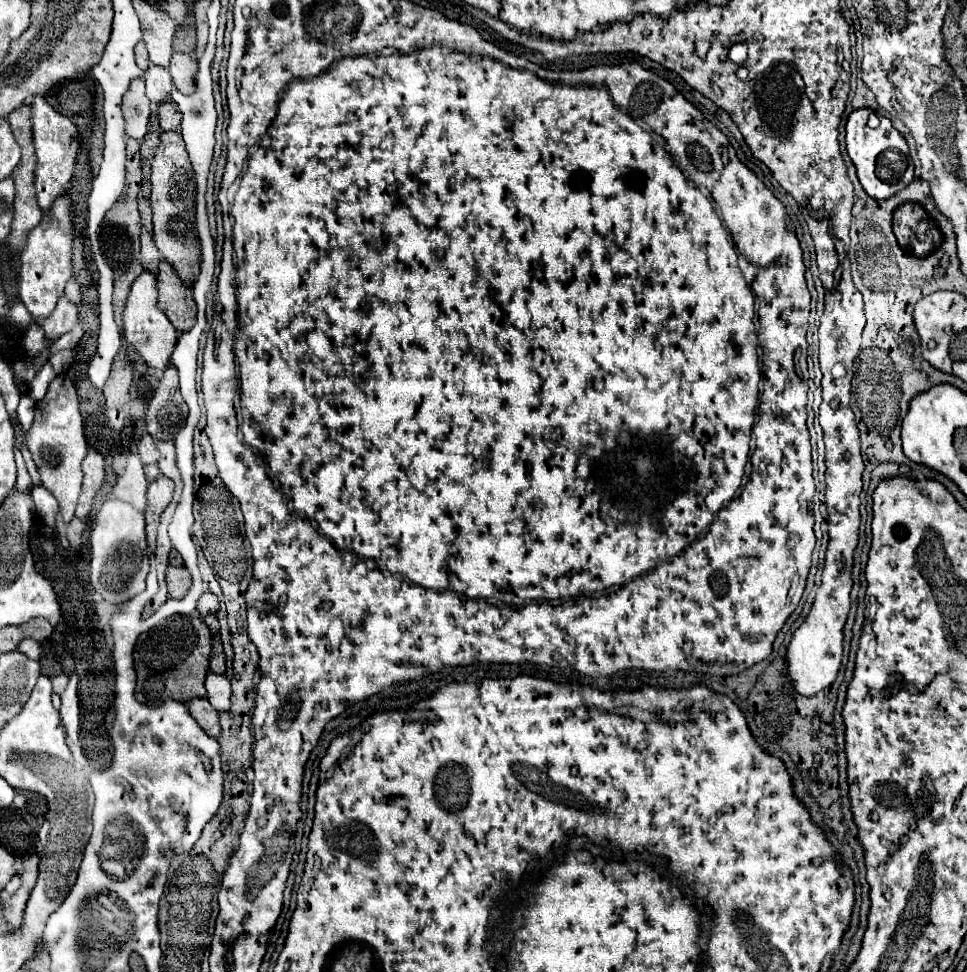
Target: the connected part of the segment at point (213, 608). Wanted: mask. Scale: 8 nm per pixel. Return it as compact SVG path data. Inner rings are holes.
M205 592L199 602L197 602L197 610L201 612L201 616L207 616L207 614L215 614L219 608L219 602L217 602L217 596L213 592Z

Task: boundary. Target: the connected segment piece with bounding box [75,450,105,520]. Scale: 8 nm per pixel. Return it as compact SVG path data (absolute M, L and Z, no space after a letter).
M89 450L89 454L83 460L83 490L79 496L79 504L77 504L77 512L75 516L79 520L87 520L89 512L93 508L93 500L99 492L99 488L103 486L105 480L105 460L97 450Z

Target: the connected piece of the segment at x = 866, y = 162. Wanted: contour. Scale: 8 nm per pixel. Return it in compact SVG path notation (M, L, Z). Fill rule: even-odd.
M859 108L859 110L853 110L849 114L849 120L847 120L847 154L851 156L851 160L857 168L857 176L859 176L861 186L865 188L865 192L871 198L887 200L895 192L903 190L913 180L913 162L911 162L911 158L907 158L909 148L907 148L905 138L893 128L889 118L879 116L881 124L875 130L867 126L867 116L871 112L873 112L871 108ZM885 152L887 152L887 160L883 160L883 164L879 166L879 160Z

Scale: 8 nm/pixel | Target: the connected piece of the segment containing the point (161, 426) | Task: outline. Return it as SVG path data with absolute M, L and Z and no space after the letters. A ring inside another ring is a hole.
M169 366L149 404L145 416L147 432L155 440L173 440L177 432L183 430L185 420L187 420L187 404L179 392L177 370Z

